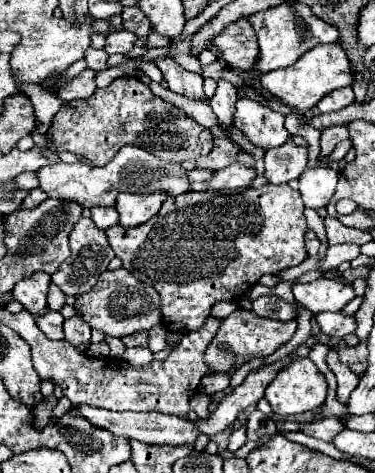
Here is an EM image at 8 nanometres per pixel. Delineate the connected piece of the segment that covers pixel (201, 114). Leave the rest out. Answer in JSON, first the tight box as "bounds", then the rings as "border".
{"bounds":[151,82,217,128],"border":[[[157,82],[151,84],[151,90],[153,90],[155,96],[159,96],[159,98],[163,98],[163,100],[175,104],[177,108],[181,108],[181,110],[183,110],[189,118],[193,118],[197,124],[201,124],[201,126],[205,126],[205,128],[213,128],[213,126],[217,124],[217,120],[215,120],[211,108],[209,108],[209,104],[185,100],[185,96],[177,96],[177,94],[169,92],[167,88],[163,88],[163,86],[157,84]]]}

